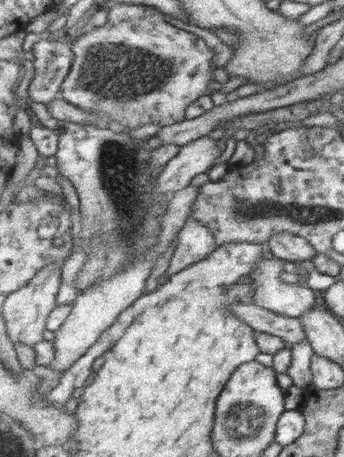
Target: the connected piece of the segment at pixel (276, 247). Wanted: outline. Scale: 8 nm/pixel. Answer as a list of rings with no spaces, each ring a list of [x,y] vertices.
[[[291,232],[275,234],[268,244],[275,257],[295,263],[312,261],[317,257],[316,250],[312,247],[311,242]]]

